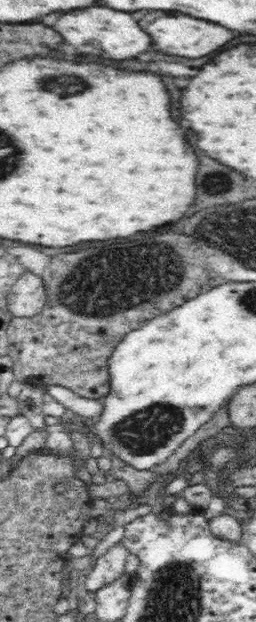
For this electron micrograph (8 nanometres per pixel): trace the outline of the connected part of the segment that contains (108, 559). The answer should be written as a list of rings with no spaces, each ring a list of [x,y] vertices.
[[[121,540],[110,546],[106,553],[100,554],[90,567],[85,579],[85,590],[94,593],[104,583],[115,581],[126,570],[126,557],[130,553],[130,547]]]

